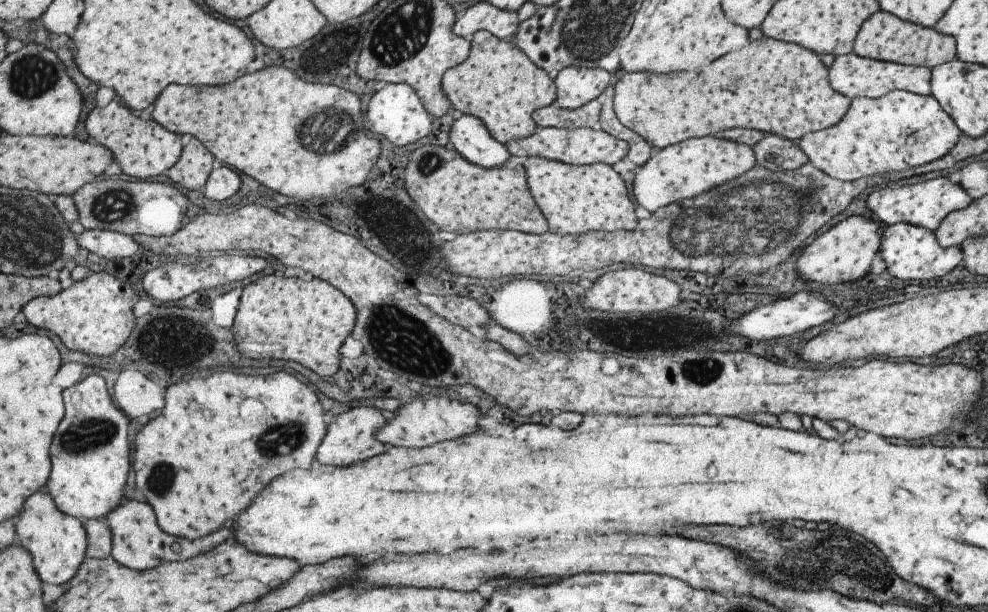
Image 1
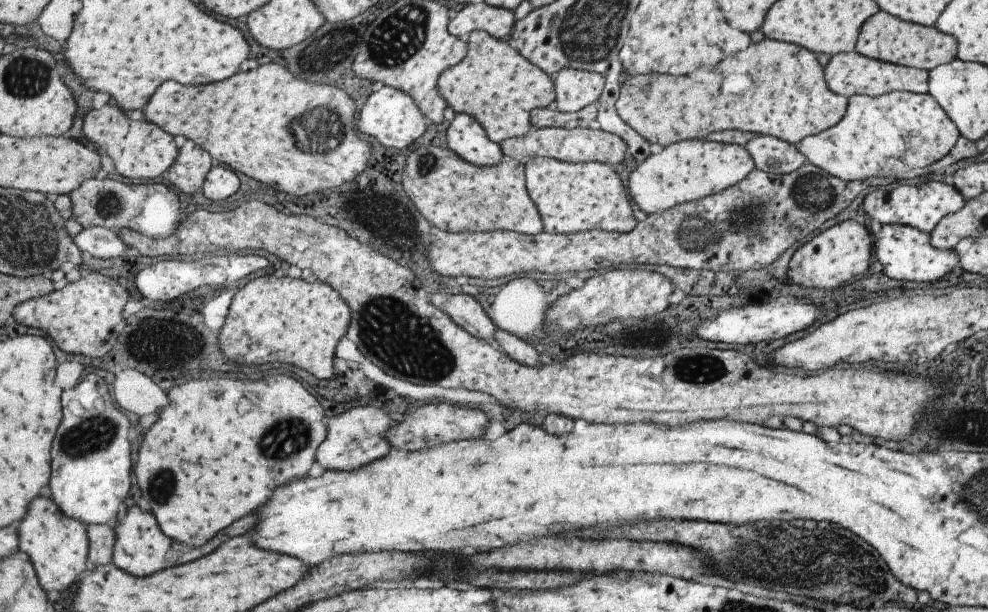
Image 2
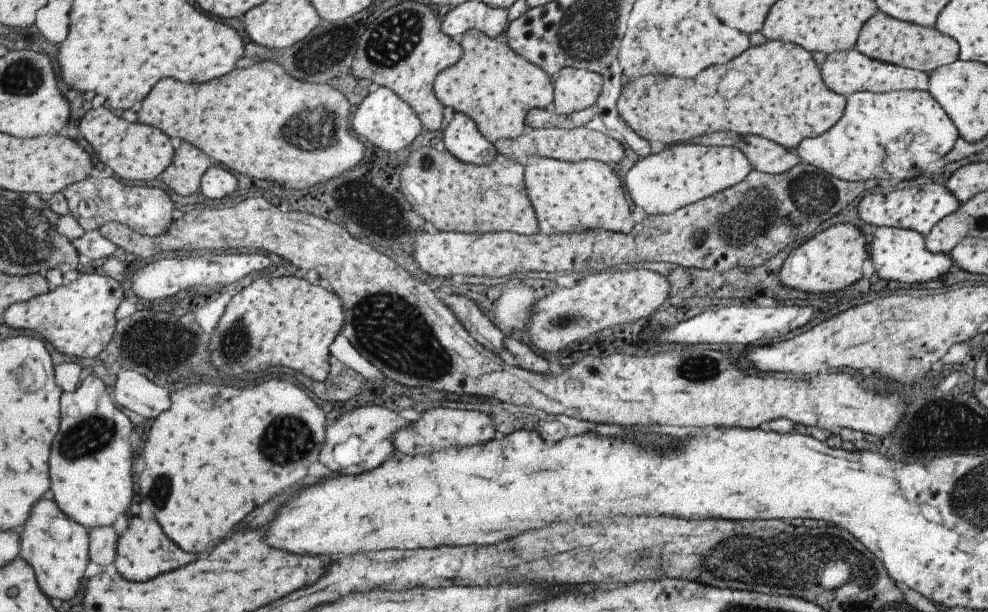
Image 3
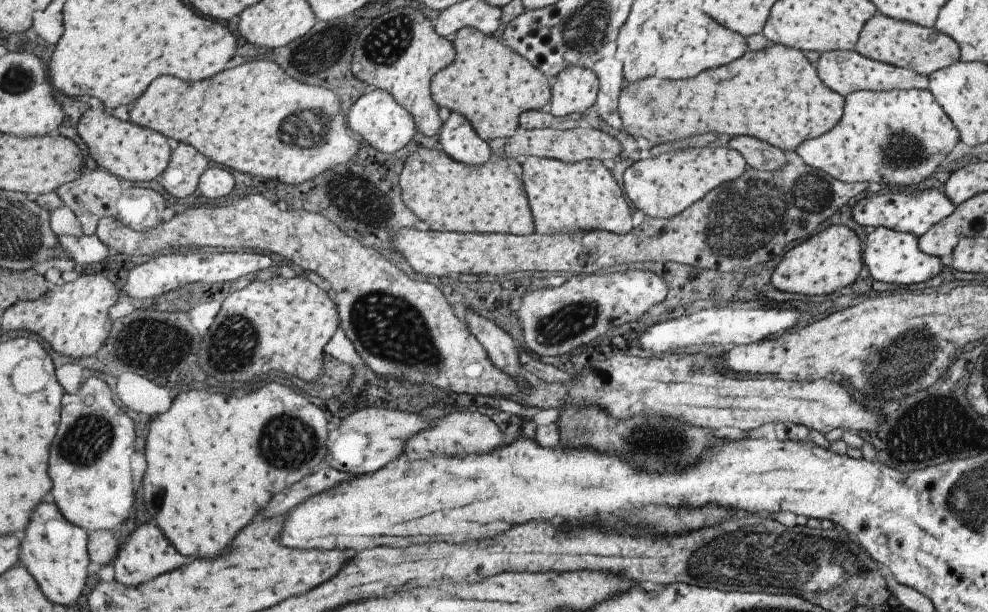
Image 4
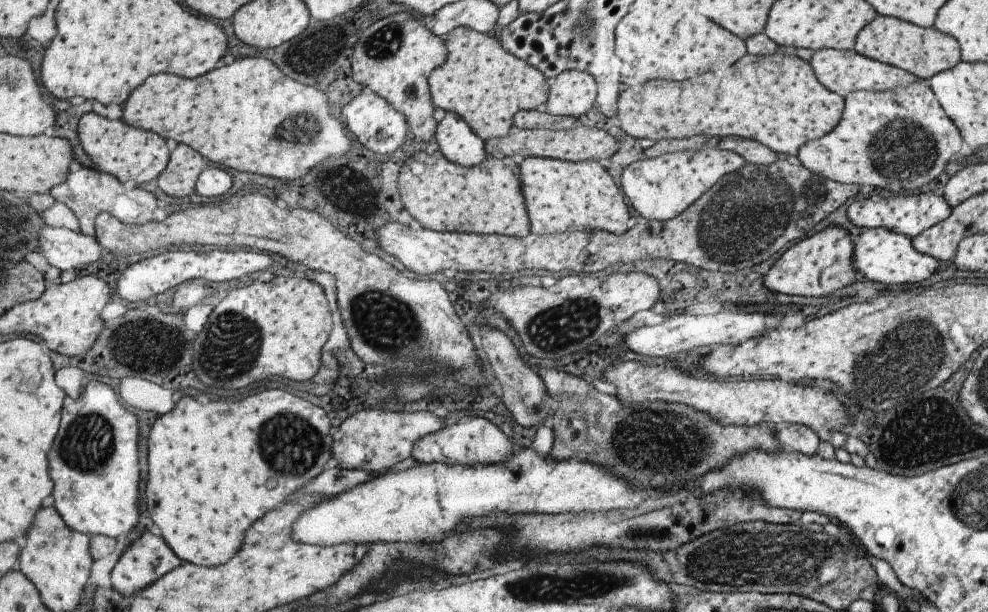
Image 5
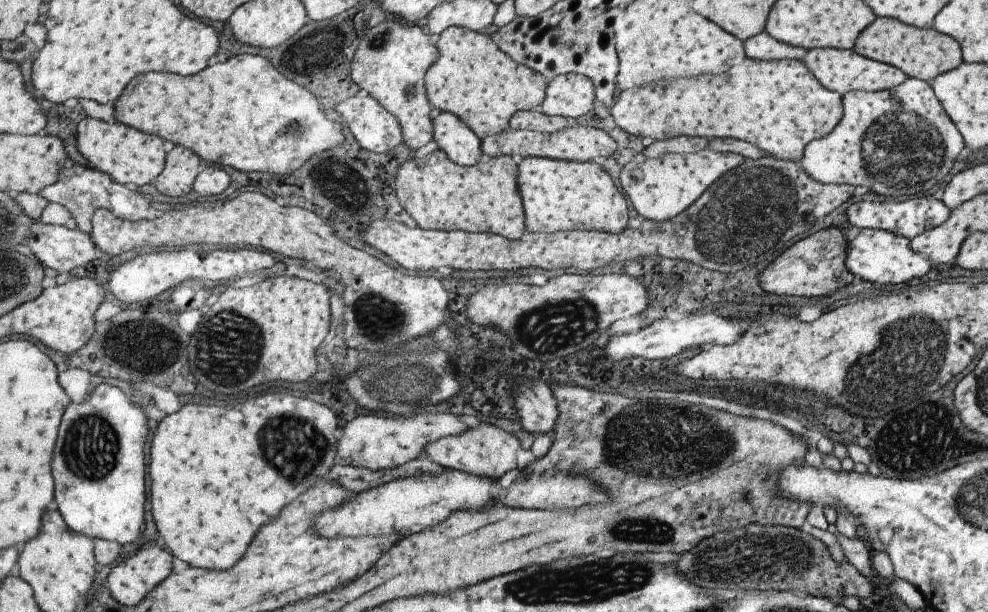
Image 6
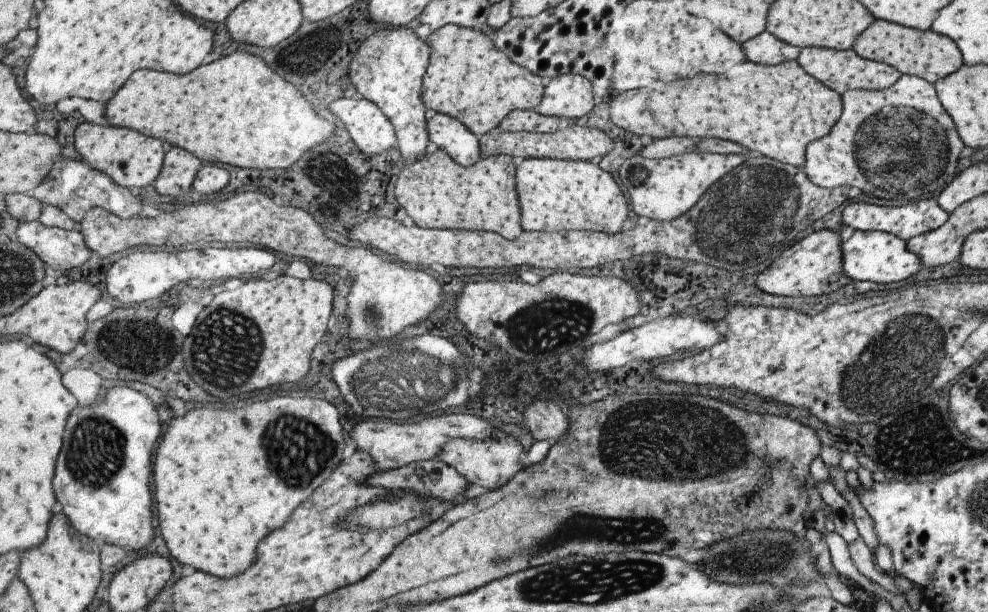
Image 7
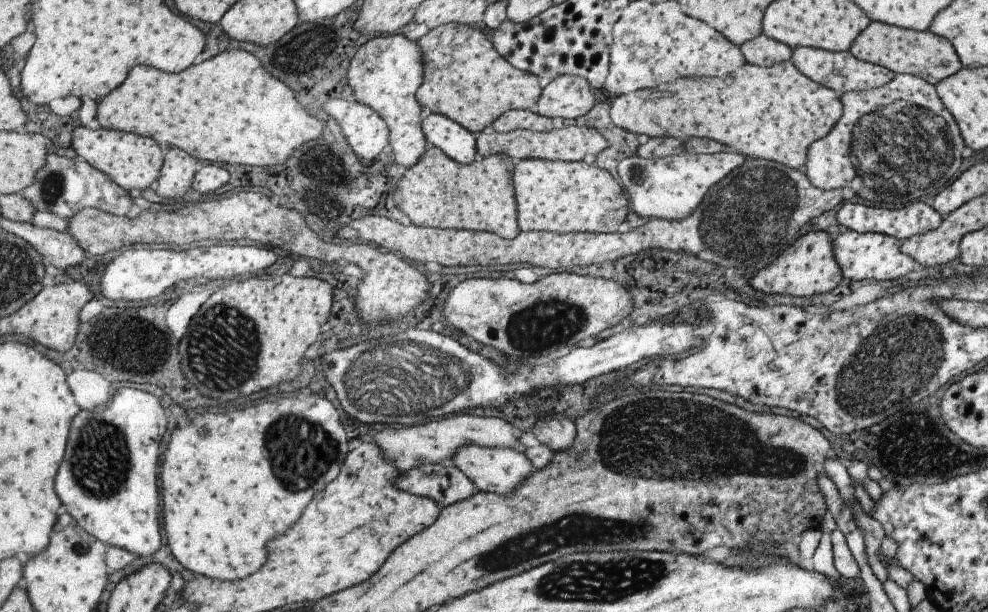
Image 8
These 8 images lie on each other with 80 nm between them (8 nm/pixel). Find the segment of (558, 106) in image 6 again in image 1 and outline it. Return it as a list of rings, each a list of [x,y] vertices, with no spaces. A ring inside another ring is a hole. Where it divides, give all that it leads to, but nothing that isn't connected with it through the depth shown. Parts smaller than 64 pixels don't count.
[[[568,66],[561,69],[559,73],[555,73],[556,87],[557,87],[557,98],[556,101],[559,103],[561,108],[567,110],[573,110],[583,106],[586,102],[593,100],[604,92],[604,88],[615,82],[617,76],[612,76],[610,72],[603,70],[602,68],[585,68]]]

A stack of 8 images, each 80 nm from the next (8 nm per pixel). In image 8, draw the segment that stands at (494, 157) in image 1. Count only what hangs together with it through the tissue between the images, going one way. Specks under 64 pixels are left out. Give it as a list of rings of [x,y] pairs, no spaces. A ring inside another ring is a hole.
[[[431,113],[424,120],[424,133],[428,142],[445,151],[453,160],[468,165],[480,157],[478,137],[461,123],[448,116]]]

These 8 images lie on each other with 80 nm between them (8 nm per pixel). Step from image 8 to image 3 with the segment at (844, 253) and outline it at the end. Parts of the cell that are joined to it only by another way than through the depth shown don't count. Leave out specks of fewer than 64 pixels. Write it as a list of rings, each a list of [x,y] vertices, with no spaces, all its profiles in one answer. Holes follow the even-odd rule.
[[[877,227],[867,250],[875,267],[875,273],[878,274],[879,278],[895,280],[895,282],[907,282],[907,284],[917,282],[917,284],[921,284],[921,282],[943,276],[949,270],[949,266],[953,265],[949,254],[930,253],[925,248],[924,236],[911,229]]]

